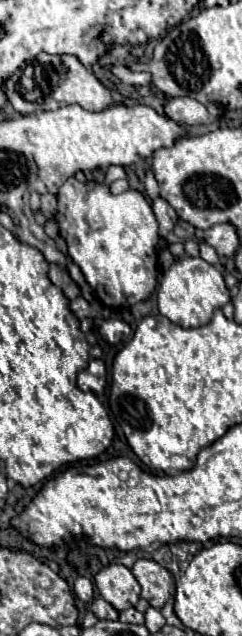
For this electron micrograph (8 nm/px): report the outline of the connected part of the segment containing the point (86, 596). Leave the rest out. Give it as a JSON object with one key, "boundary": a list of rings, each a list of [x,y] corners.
{"boundary":[[[79,576],[73,587],[73,591],[76,597],[84,602],[91,602],[94,598],[94,585],[86,577]]]}

